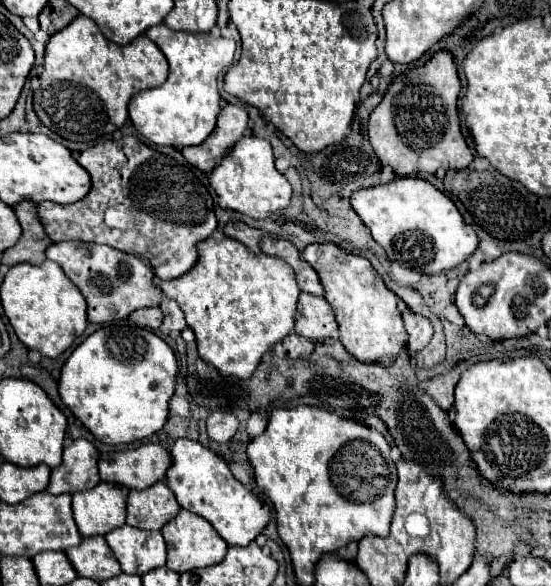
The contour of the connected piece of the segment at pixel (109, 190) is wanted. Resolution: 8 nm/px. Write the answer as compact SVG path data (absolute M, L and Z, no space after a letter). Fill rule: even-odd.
M121 137L119 141L121 143L99 143L77 157L77 163L91 175L91 191L71 205L59 205L51 201L39 203L37 215L41 219L41 225L51 241L79 239L91 243L105 243L119 251L151 261L149 265L155 269L155 275L159 279L177 279L195 267L197 243L211 237L211 233L217 227L213 199L205 185L199 179L195 179L195 175L185 173L183 165L179 165L175 159L153 151L137 137Z

